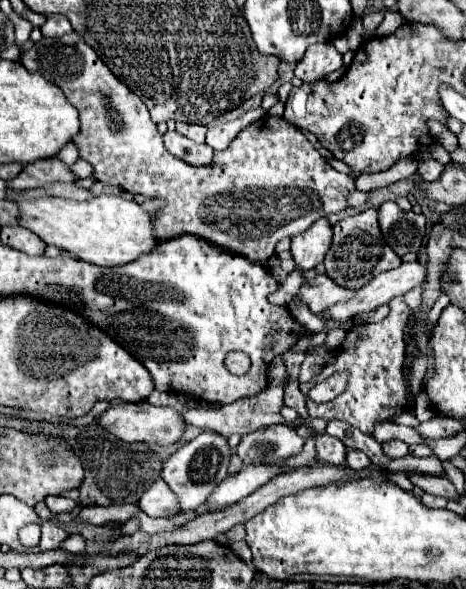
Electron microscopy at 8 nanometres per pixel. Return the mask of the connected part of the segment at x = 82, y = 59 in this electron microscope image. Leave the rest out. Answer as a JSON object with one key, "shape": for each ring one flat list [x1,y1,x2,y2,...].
{"shape":[[71,32,61,38,43,38,31,50,23,52,21,64,29,72,39,72,51,84,59,86,67,100,79,110,81,130,73,136,73,144,79,150,79,158,93,166,93,178,97,182,117,186,131,194,167,200,161,218,155,222,155,236,159,240,171,240,187,232,225,250,237,252,251,262,265,262,273,256,275,244,281,238,291,238,305,232,315,220,349,208,347,196,355,190,355,178,333,170,311,146,311,142,283,118,263,116,241,130,227,150,215,152,211,166,191,166,167,152,163,146,163,134,151,120,143,100,111,74,111,70,79,34]]}

